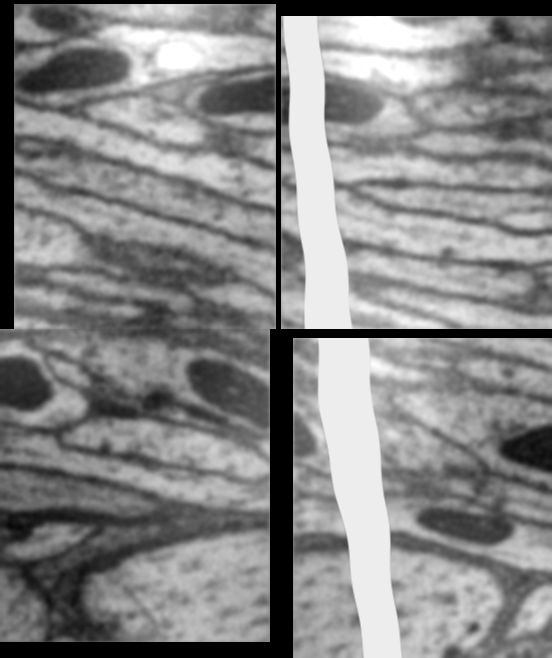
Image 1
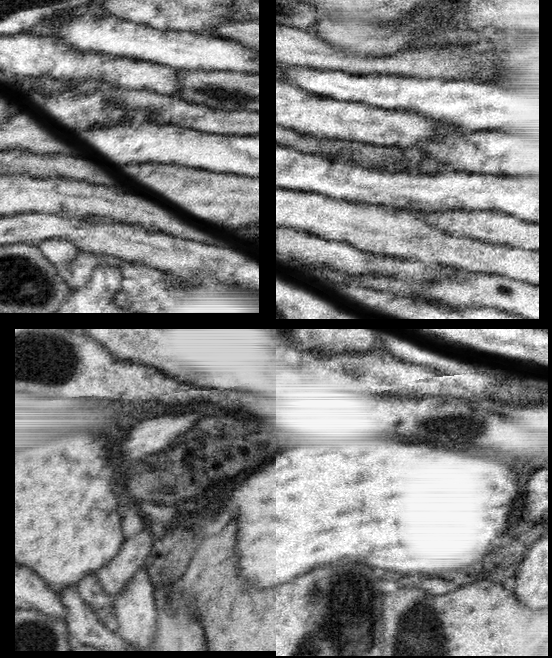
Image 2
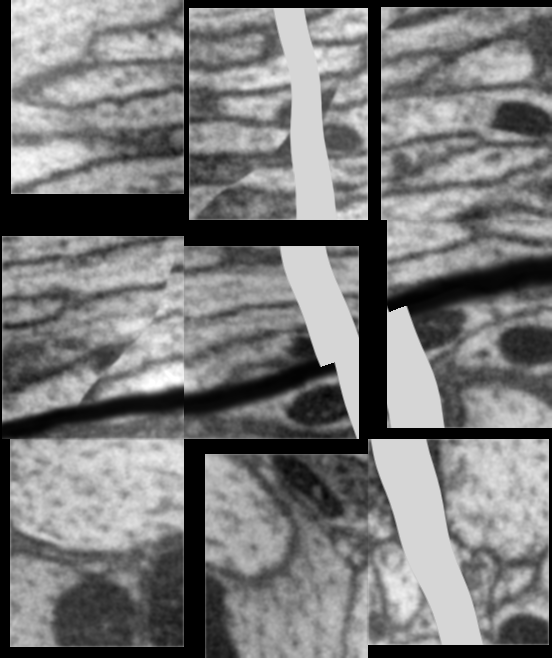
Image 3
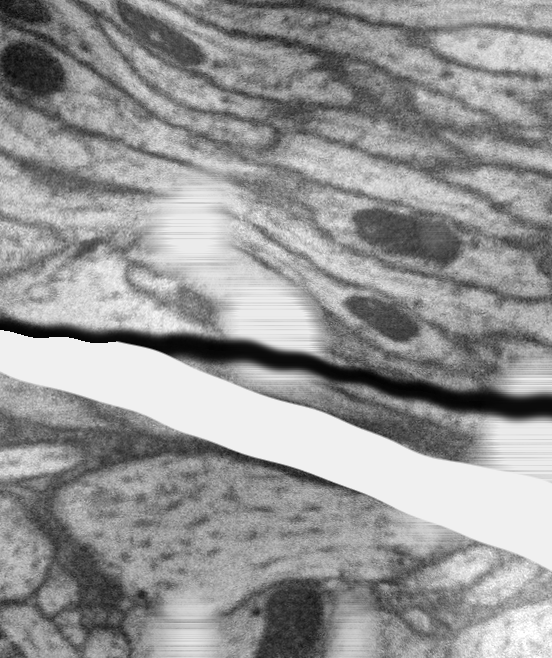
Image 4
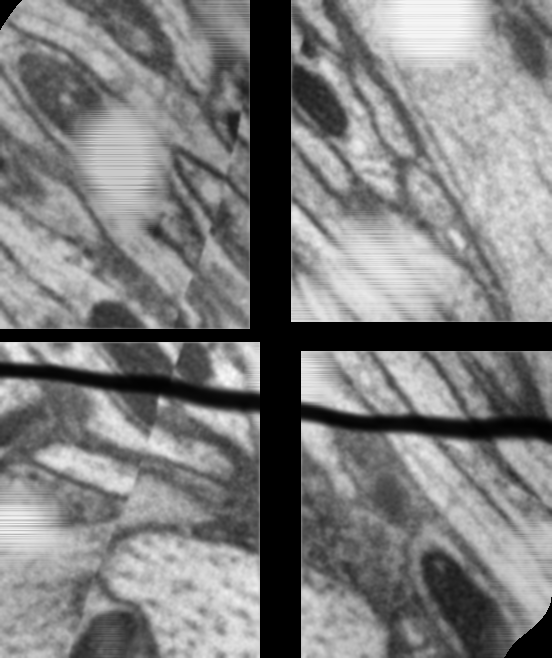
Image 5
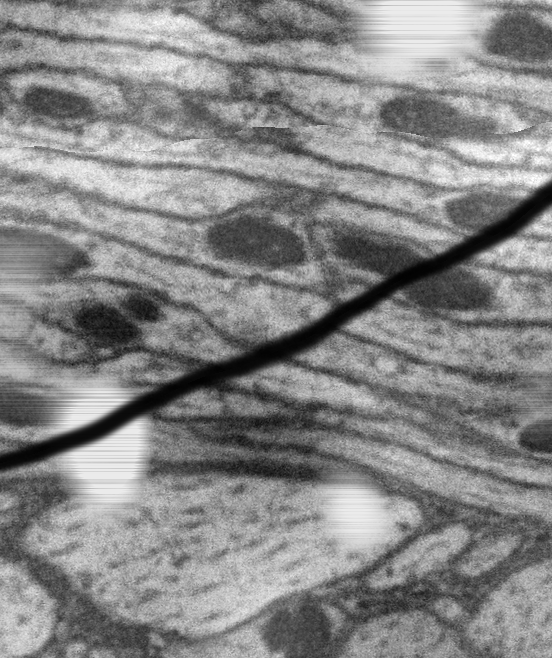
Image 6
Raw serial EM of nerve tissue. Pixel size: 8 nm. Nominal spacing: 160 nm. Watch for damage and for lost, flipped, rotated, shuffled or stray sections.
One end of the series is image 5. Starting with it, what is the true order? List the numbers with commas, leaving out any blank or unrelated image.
5, 3, 2, 1, 4, 6

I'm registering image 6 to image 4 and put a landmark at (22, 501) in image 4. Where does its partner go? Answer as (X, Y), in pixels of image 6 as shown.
(34, 530)

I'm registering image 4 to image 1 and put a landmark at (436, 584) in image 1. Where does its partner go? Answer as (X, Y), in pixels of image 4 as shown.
(426, 449)

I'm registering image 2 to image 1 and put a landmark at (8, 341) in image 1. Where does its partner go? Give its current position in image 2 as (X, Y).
(17, 239)

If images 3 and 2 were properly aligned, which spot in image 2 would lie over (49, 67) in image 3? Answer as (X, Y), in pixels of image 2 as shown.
(503, 128)

